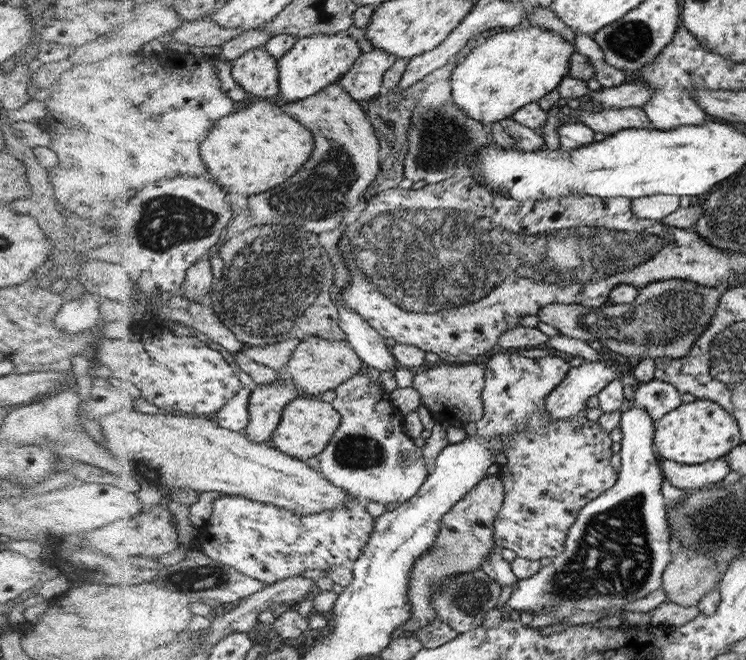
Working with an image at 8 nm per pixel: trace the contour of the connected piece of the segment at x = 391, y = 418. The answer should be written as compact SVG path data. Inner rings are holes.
M366 370L352 377L336 388L338 396L334 406L343 414L344 422L338 429L328 448L318 457L321 461L320 472L336 486L344 488L354 497L366 502L374 501L380 504L400 504L411 500L427 480L428 468L422 457L422 448L414 446L410 436L404 434L402 413L396 412L396 406L390 404L388 391L382 384L372 382Z

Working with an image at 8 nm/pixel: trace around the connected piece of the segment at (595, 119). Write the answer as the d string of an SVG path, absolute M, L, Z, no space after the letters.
M642 107L606 108L599 112L576 109L567 111L580 115L578 122L585 124L595 133L602 132L602 134L614 135L628 128L652 128Z

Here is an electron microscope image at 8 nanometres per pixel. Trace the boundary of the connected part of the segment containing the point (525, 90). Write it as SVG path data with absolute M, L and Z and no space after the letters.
M539 26L504 29L488 37L459 61L450 76L451 95L456 106L478 122L499 122L523 106L538 102L558 88L570 70L574 44L561 34Z

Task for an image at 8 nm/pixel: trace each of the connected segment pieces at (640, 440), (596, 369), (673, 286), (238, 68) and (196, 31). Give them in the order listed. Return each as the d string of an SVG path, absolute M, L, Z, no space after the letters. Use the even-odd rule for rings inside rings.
M635 404L635 407L630 407L630 409L624 411L621 414L621 421L619 427L622 430L622 441L621 441L621 468L620 476L618 481L615 483L612 489L609 489L602 496L596 497L594 500L590 501L587 505L584 505L576 517L574 524L570 528L570 532L567 534L566 544L564 544L564 554L554 557L552 563L547 566L541 566L541 569L532 576L525 579L518 579L515 584L515 588L506 602L506 615L517 616L520 612L530 612L534 615L537 614L547 614L548 616L554 616L558 620L563 620L563 622L574 622L574 617L576 610L586 610L586 612L600 612L601 610L606 610L606 608L612 608L613 606L622 606L627 602L634 602L634 600L640 600L640 598L646 598L650 592L658 590L663 586L663 574L667 570L667 566L671 564L672 552L670 551L671 543L671 526L669 524L669 516L667 514L667 505L664 501L664 496L662 495L662 483L664 481L663 474L661 471L661 464L658 462L658 458L654 453L654 433L655 433L655 421L650 418L650 415Z
M598 361L598 362L584 362L578 367L571 367L570 373L563 378L558 388L546 398L546 407L549 411L549 420L564 420L571 416L576 416L579 412L587 410L587 402L589 398L598 396L598 394L607 386L609 382L612 382L620 376L620 368L616 361Z
M666 280L654 282L651 285L646 285L640 288L638 296L629 305L621 304L602 304L597 307L589 307L584 305L552 303L551 305L543 306L536 314L540 321L554 326L561 335L582 339L587 343L600 342L604 348L616 355L622 355L628 359L636 358L682 358L691 353L692 346L695 345L698 338L711 324L714 318L714 313L719 308L719 300L730 285L718 285L707 287L698 285L690 280Z
M266 46L255 48L236 60L233 75L254 98L258 96L261 100L268 100L281 94L279 60L269 53Z
M211 15L198 20L185 21L185 23L174 32L174 37L181 43L182 47L189 46L219 46L238 38L246 33L241 28L226 28L218 24Z

